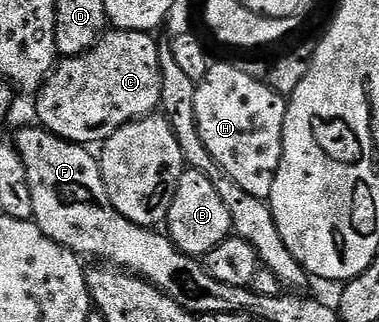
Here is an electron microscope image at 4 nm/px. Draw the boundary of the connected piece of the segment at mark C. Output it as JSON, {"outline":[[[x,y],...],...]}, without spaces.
{"outline":[[[109,29],[86,53],[69,59],[61,58],[35,96],[36,115],[41,119],[37,120],[59,139],[69,139],[81,145],[100,145],[115,131],[122,129],[122,125],[153,114],[161,106],[164,94],[160,68],[161,44],[155,43],[152,38],[146,31]]]}

